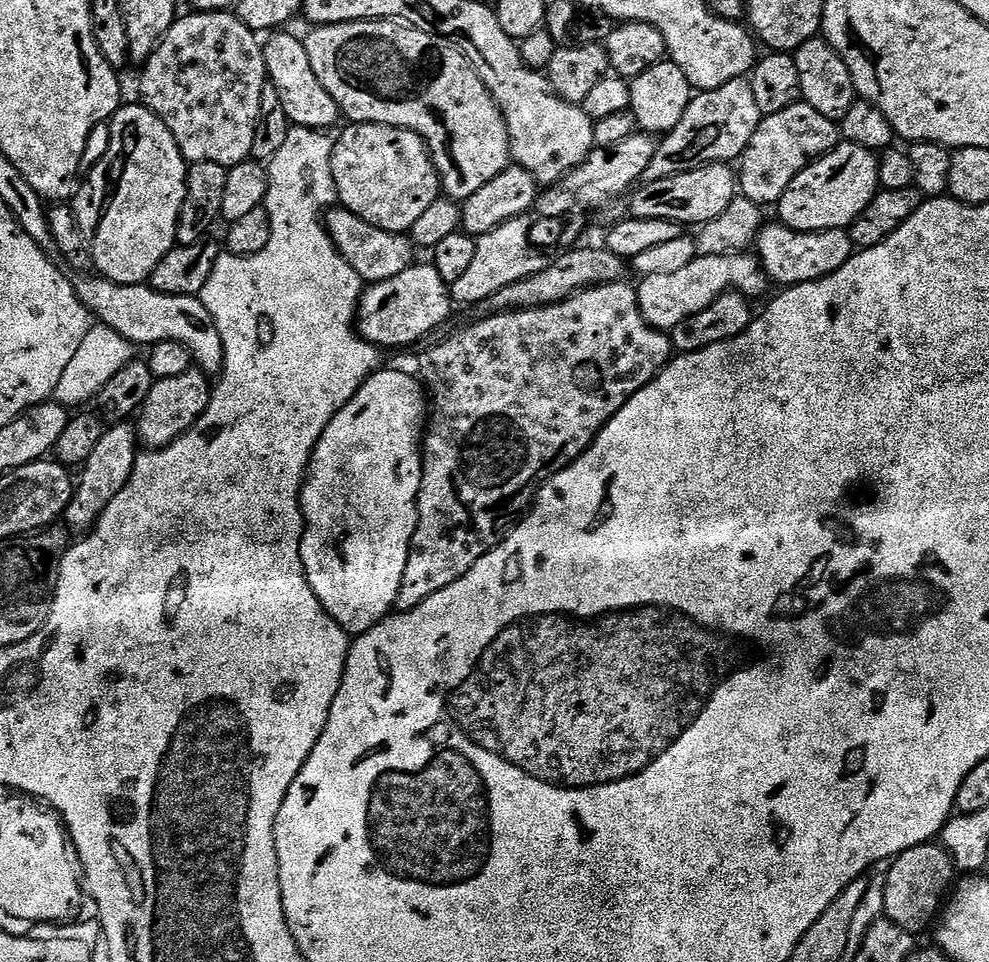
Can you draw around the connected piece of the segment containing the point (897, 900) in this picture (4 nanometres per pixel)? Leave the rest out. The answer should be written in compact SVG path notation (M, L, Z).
M929 842L906 850L895 857L887 868L883 915L898 926L902 926L902 930L913 934L921 934L920 932L926 931L928 927L931 929L934 921L941 915L946 897L954 884L954 865L951 856L939 843Z

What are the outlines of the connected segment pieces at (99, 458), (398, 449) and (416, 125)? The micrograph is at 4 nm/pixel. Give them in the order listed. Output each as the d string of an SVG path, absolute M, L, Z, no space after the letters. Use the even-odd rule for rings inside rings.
M113 423L105 427L97 448L90 453L90 458L86 458L86 462L79 469L80 476L78 472L74 480L72 497L66 513L67 519L72 519L73 529L76 527L80 534L87 534L96 527L108 503L118 498L118 494L122 494L122 490L130 482L137 455L138 437L135 423Z
M377 370L369 376L365 384L338 410L338 414L326 426L322 438L316 443L312 452L312 461L304 473L304 486L300 490L300 509L304 515L304 533L300 543L300 557L304 567L304 576L308 580L310 590L322 602L322 606L334 618L338 626L342 626L349 634L369 632L385 616L395 609L398 598L398 586L402 586L402 574L406 574L406 558L410 554L410 546L414 538L414 530L420 515L418 514L418 498L420 497L420 483L422 482L422 441L426 431L426 389L415 375L408 372L384 372Z
M392 18L321 24L311 31L303 37L306 54L310 54L310 66L341 113L349 116L347 119L353 124L385 124L405 128L423 138L440 176L443 195L463 202L510 166L512 155L506 122L482 78L453 44L433 31L409 28Z

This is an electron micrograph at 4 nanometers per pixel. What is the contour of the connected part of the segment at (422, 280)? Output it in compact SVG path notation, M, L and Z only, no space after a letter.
M430 262L413 263L411 268L402 270L402 274L394 278L386 278L386 282L368 284L360 295L360 307L358 309L358 335L368 344L374 344L381 350L387 348L408 348L419 340L427 338L431 332L436 332L448 320L448 315L454 309L454 301L449 285L445 284L442 274Z

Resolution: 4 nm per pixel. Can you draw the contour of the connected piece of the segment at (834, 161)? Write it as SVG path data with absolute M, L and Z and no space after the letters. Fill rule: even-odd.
M841 142L825 156L806 166L806 170L802 170L802 174L786 186L786 194L782 194L778 205L778 220L796 232L821 232L831 228L847 230L858 214L870 206L879 188L877 153L857 144Z

